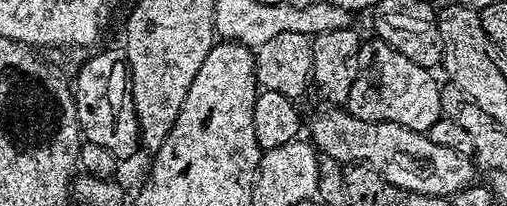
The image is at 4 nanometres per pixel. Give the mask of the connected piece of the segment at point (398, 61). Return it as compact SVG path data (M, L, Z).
M379 38L361 43L354 61L354 71L348 81L346 110L359 120L370 122L394 122L414 130L427 133L436 120L441 119L440 88L433 73L427 68L410 62Z

